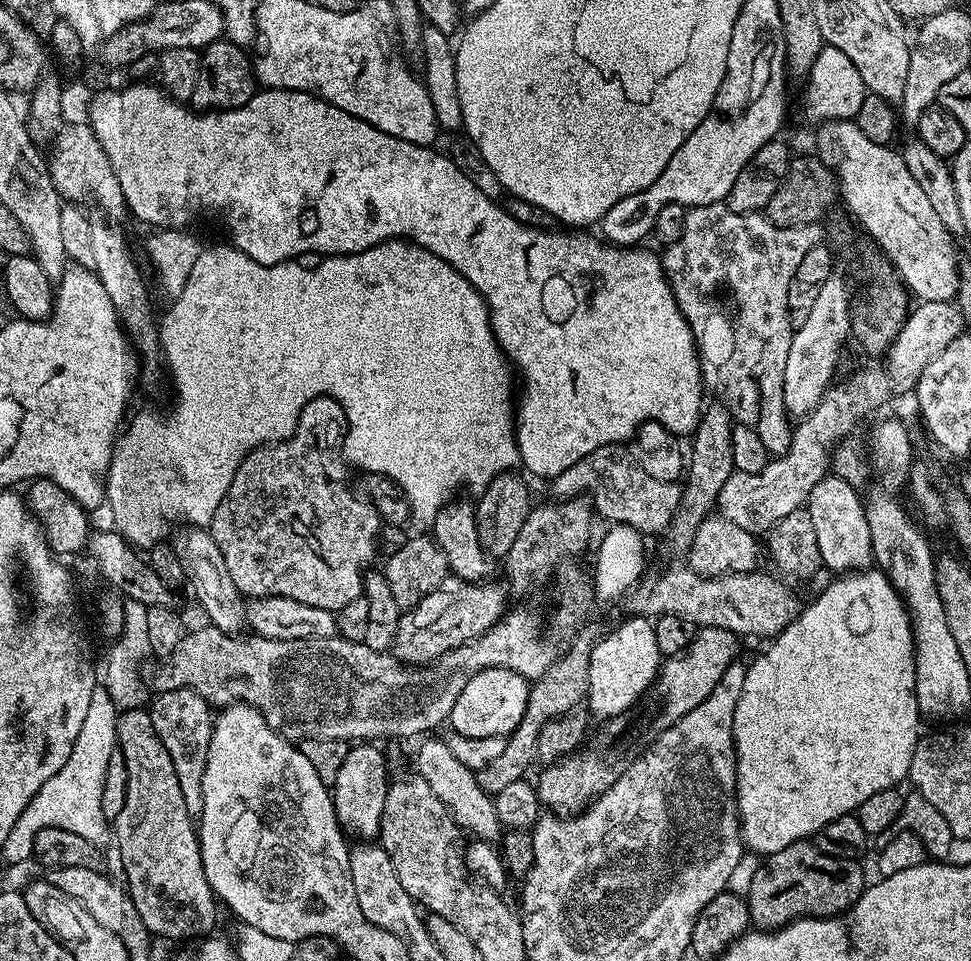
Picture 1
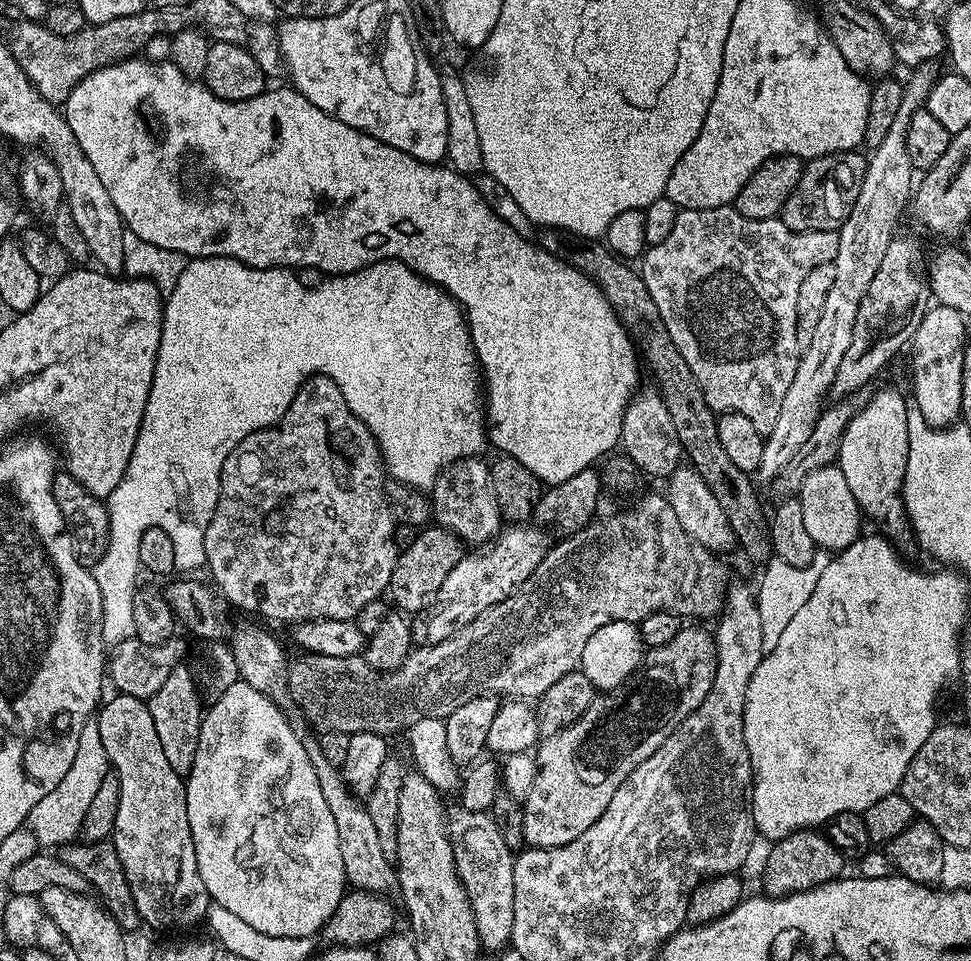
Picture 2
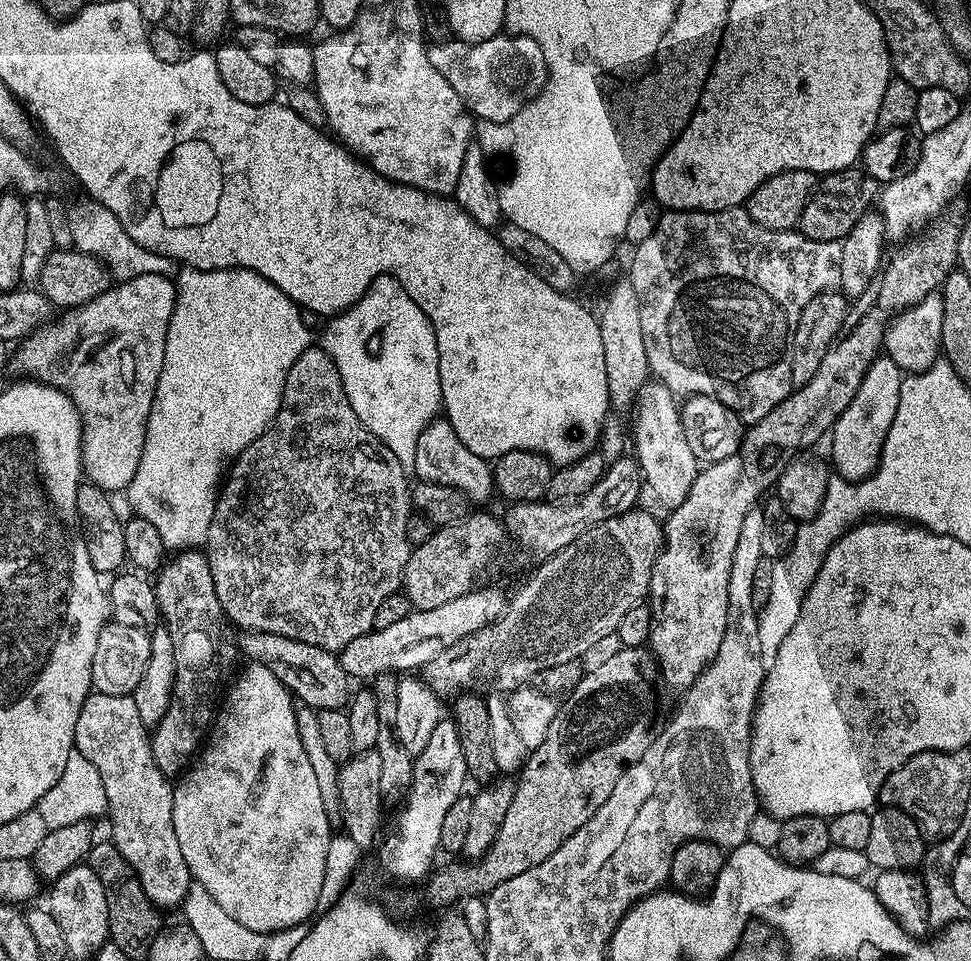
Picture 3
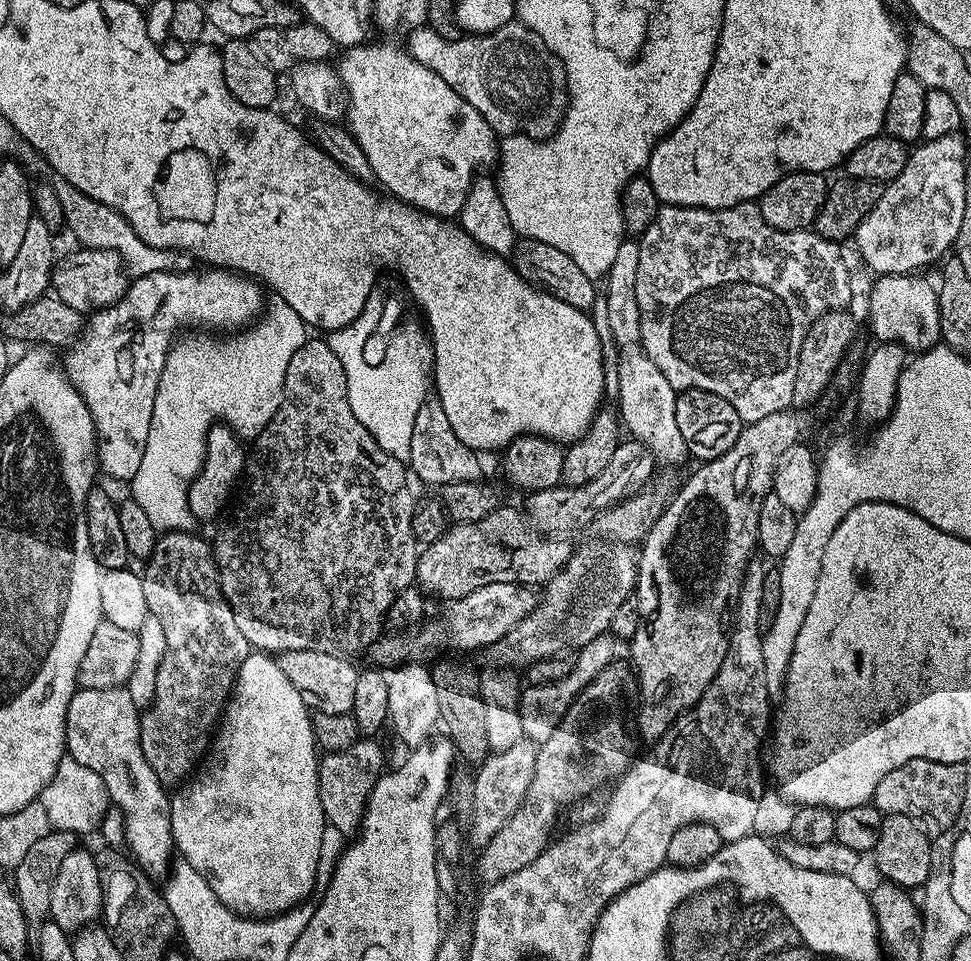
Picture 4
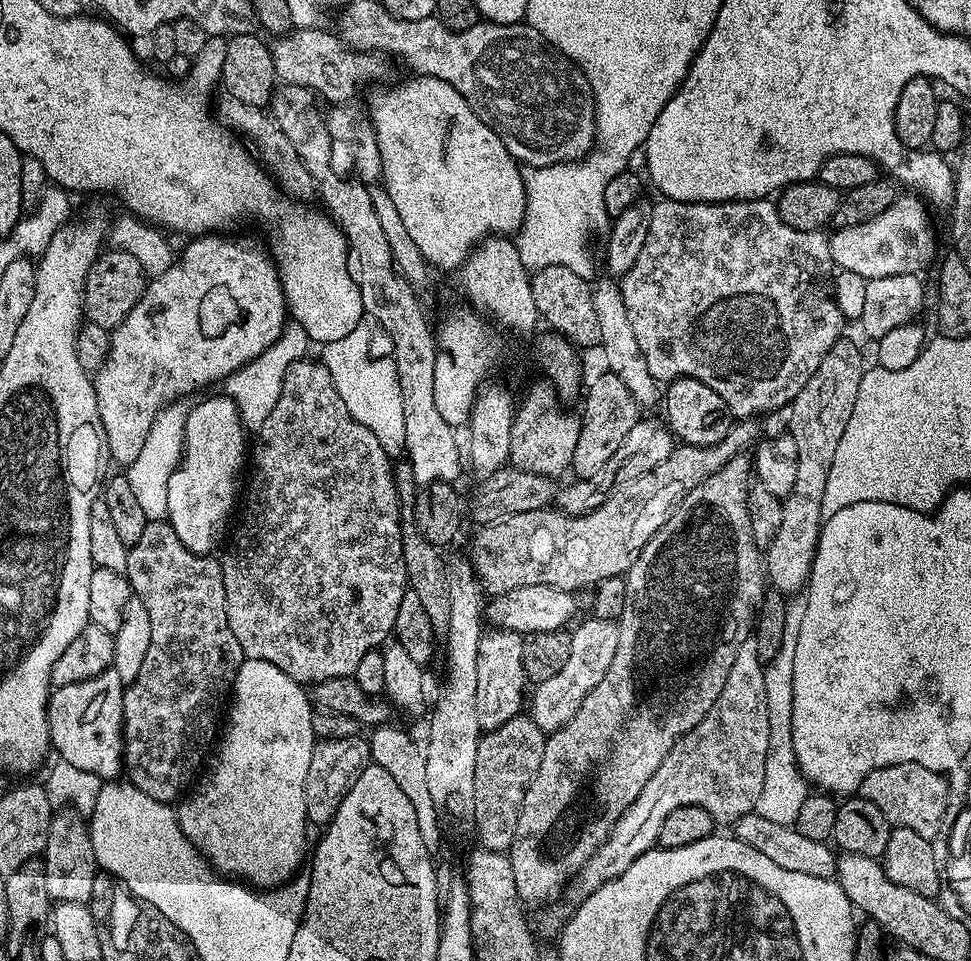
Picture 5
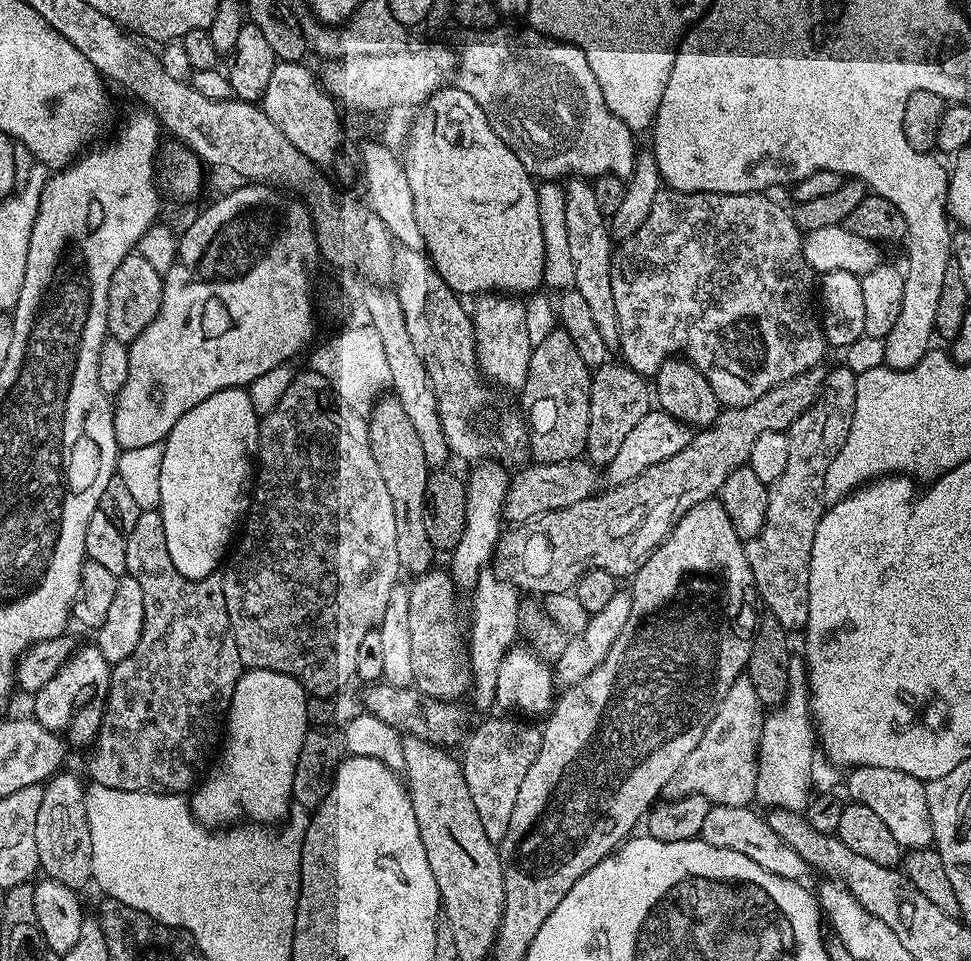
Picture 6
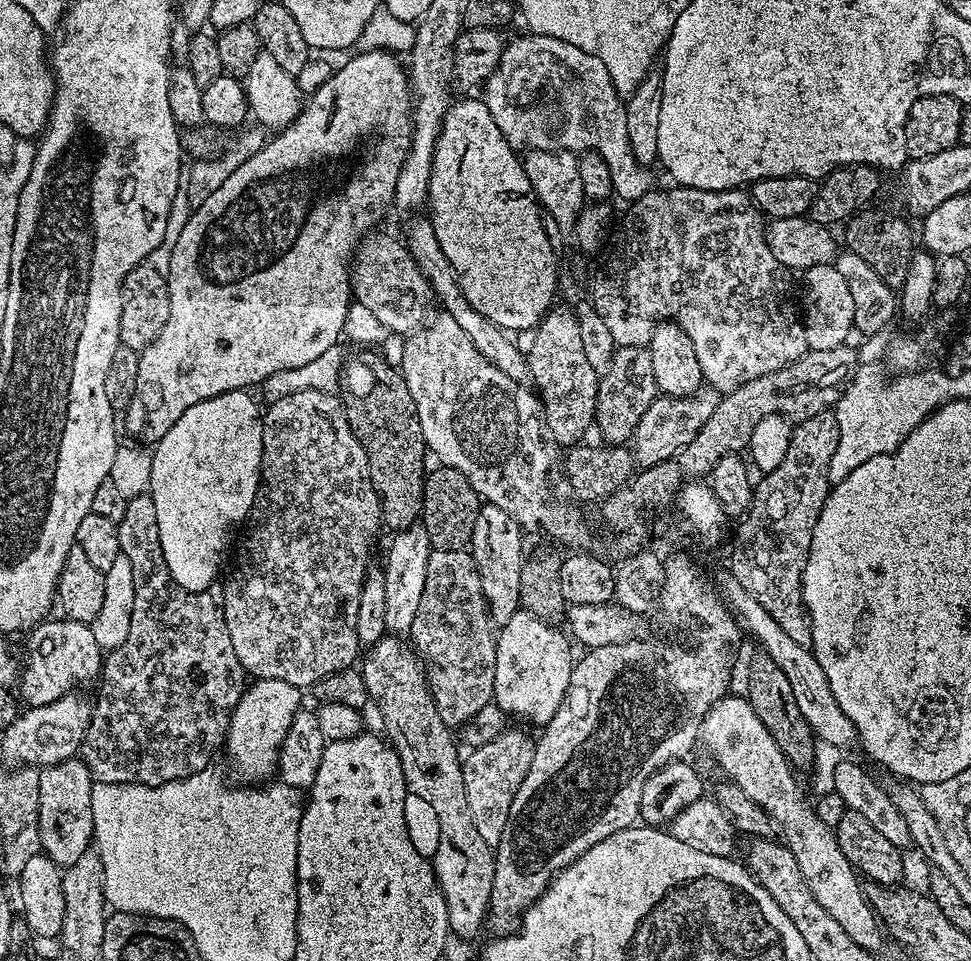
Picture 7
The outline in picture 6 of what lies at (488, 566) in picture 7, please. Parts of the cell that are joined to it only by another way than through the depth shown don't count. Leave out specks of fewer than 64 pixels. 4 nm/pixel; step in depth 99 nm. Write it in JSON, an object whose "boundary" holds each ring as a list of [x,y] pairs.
{"boundary":[[[485,570],[480,573],[471,596],[472,628],[470,624],[466,632],[466,651],[468,663],[472,669],[470,692],[471,695],[476,695],[478,707],[488,708],[496,704],[498,666],[502,666],[502,658],[518,640],[520,630],[518,610],[520,609],[522,596],[511,582],[502,579],[492,570]]]}

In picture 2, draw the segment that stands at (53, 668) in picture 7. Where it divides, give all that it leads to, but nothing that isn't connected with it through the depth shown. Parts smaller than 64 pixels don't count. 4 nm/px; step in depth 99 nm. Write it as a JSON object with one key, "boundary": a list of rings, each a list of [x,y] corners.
{"boundary":[[[116,694],[113,697],[113,700],[105,699],[99,705],[94,722],[102,736],[102,746],[106,746],[111,771],[121,786],[121,802],[110,841],[121,858],[136,910],[141,921],[152,928],[188,928],[202,924],[212,903],[202,883],[202,874],[198,874],[198,858],[194,858],[194,840],[190,834],[190,820],[186,818],[185,777],[180,776],[166,759],[147,703],[137,696]]]}

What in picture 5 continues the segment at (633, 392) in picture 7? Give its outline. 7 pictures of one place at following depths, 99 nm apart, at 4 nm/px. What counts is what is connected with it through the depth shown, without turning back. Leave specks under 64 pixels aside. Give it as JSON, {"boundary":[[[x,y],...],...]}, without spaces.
{"boundary":[[[601,370],[589,384],[587,381],[583,400],[584,409],[578,412],[578,446],[574,446],[574,458],[570,469],[571,475],[581,480],[598,474],[598,470],[602,470],[602,466],[606,466],[606,462],[614,458],[618,446],[626,442],[626,434],[630,434],[630,429],[642,418],[642,406],[632,397],[626,382],[622,382],[618,374],[607,370]]]}

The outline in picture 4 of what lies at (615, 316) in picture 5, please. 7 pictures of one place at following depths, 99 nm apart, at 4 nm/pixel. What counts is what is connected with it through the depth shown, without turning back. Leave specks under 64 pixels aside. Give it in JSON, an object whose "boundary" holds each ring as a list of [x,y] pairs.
{"boundary":[[[624,350],[620,356],[620,365],[616,368],[616,376],[620,379],[620,408],[618,415],[622,421],[623,427],[630,431],[631,439],[642,442],[652,451],[652,457],[656,459],[657,465],[680,464],[683,460],[689,459],[688,447],[686,442],[682,442],[682,433],[678,431],[678,418],[674,418],[676,410],[677,389],[666,382],[666,374],[654,366],[654,362],[642,350]]]}

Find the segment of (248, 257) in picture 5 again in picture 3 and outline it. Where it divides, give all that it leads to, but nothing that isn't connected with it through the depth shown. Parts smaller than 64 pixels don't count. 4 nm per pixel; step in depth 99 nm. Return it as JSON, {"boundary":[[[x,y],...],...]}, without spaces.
{"boundary":[[[158,273],[138,274],[112,286],[96,292],[75,307],[61,311],[53,324],[29,331],[23,337],[24,345],[16,352],[16,368],[29,381],[49,384],[72,399],[82,417],[83,475],[87,483],[97,484],[103,492],[117,494],[127,489],[142,458],[146,422],[150,418],[158,374],[162,374],[166,330],[176,301],[176,286],[169,277]]]}

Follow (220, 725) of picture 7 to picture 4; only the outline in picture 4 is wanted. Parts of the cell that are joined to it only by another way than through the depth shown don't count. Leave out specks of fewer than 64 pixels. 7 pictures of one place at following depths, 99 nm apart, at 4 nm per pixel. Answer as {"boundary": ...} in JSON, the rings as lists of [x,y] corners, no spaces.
{"boundary":[[[191,531],[183,532],[165,532],[157,535],[154,550],[146,557],[145,568],[142,568],[140,581],[142,582],[142,590],[146,593],[146,606],[149,613],[154,618],[158,618],[158,622],[162,622],[162,630],[166,630],[166,650],[162,654],[162,662],[158,666],[158,674],[154,682],[154,698],[148,703],[147,708],[143,709],[140,717],[140,741],[142,742],[142,754],[146,758],[146,762],[150,762],[150,770],[154,770],[154,774],[162,781],[165,786],[172,784],[179,785],[181,782],[187,781],[193,775],[194,769],[205,759],[206,753],[210,748],[210,741],[213,739],[214,733],[222,719],[224,705],[227,704],[229,696],[232,695],[232,686],[236,683],[236,675],[242,666],[242,662],[246,662],[250,651],[250,645],[246,642],[246,638],[242,638],[242,630],[238,630],[238,622],[234,622],[234,614],[230,610],[230,606],[226,602],[226,598],[220,589],[220,575],[216,569],[216,553],[213,545],[208,544],[200,536],[191,536]]]}

